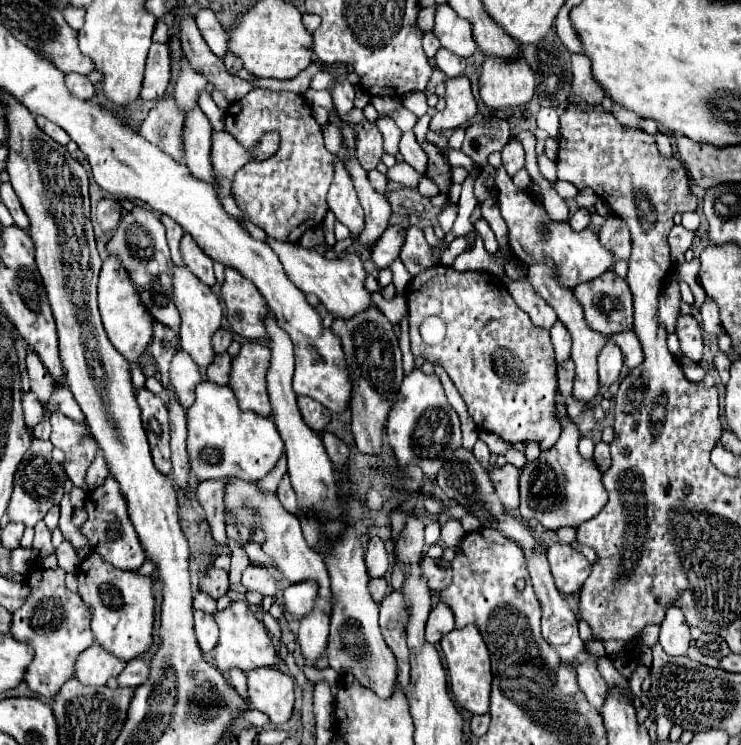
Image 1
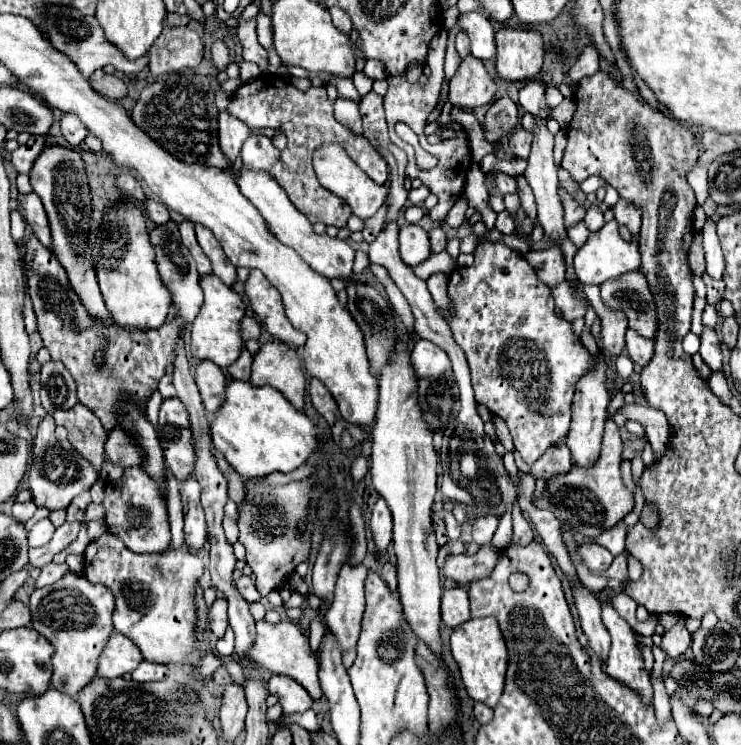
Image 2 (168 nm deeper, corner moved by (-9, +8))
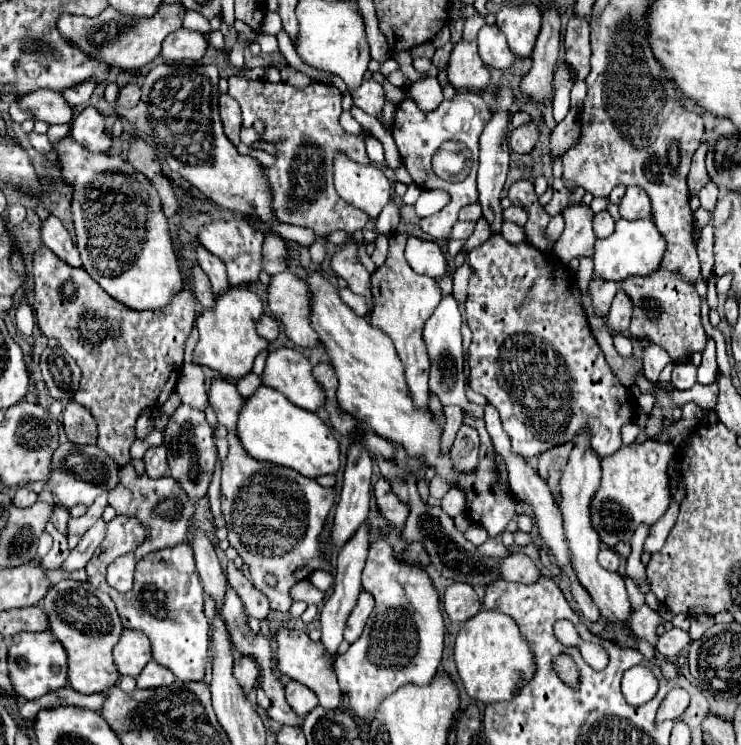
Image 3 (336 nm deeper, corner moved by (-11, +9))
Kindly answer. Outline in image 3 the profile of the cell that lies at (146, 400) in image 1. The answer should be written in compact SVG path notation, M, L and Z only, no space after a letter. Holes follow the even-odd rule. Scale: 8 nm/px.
M181 404L169 418L165 426L165 440L163 446L167 448L167 460L171 468L171 476L179 482L179 486L185 490L185 494L191 500L199 500L207 494L207 486L211 482L211 474L217 460L217 448L213 442L211 426L205 420L205 414Z

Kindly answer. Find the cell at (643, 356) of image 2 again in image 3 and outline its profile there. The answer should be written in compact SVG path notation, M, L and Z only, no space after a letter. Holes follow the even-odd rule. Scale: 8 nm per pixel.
M647 344L647 346L641 346L641 362L643 362L645 378L651 382L657 382L661 370L667 366L667 362L671 362L671 358L661 346Z

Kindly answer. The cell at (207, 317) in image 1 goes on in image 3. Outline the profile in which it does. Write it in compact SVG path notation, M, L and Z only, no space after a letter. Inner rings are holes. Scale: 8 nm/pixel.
M229 288L223 294L215 296L213 310L203 310L197 316L197 330L199 330L199 342L193 350L193 362L201 366L209 366L219 376L227 380L243 378L251 372L255 356L267 348L267 340L263 340L255 332L255 322L263 314L263 304L257 298L257 294L245 290L245 288Z

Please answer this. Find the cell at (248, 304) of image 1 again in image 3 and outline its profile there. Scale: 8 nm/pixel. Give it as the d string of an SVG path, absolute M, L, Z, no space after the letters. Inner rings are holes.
M285 270L281 274L271 276L267 288L267 304L293 344L303 348L319 344L319 338L309 324L307 284L295 278L295 274L289 274Z

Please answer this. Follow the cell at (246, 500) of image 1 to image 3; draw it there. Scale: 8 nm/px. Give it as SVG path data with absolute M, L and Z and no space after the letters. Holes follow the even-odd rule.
M361 590L357 604L351 610L351 616L347 618L347 628L345 628L345 640L347 642L355 642L361 636L363 626L369 618L371 610L373 610L373 598L371 598L371 594L367 594L367 590Z

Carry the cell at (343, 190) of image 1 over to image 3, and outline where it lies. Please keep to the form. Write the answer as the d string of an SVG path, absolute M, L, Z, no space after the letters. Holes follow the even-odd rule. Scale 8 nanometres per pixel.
M335 152L333 180L337 194L369 218L377 218L389 204L391 184L377 166L361 166L347 160L347 154Z

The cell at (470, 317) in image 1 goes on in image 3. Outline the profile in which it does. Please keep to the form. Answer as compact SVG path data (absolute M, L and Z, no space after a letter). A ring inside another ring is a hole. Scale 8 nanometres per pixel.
M501 234L491 236L487 242L483 242L481 246L477 246L477 248L473 248L469 252L469 264L475 270L475 274L469 280L467 306L465 306L465 320L467 320L467 324L469 324L471 332L473 332L473 340L471 340L471 346L469 346L471 388L477 394L483 394L489 400L489 404L493 404L499 410L499 416L501 416L501 422L503 422L503 430L509 434L511 446L525 460L529 460L533 456L539 456L539 454L543 454L545 450L549 450L553 446L559 446L559 444L565 444L565 442L573 440L573 436L585 424L589 424L593 436L601 440L601 456L607 456L607 454L613 454L615 450L619 450L619 446L621 446L621 428L623 428L623 424L627 424L627 422L633 420L635 398L627 394L627 400L625 400L625 390L627 388L613 376L609 364L605 362L605 356L603 356L599 344L595 342L595 338L593 338L593 334L589 330L589 324L587 324L587 318L585 318L583 310L577 306L577 302L569 294L569 284L571 284L571 272L569 272L569 268L557 264L553 258L551 258L551 266L549 266L549 262L545 258L547 256L543 256L535 246L527 246L527 244L523 244L523 246L511 246Z

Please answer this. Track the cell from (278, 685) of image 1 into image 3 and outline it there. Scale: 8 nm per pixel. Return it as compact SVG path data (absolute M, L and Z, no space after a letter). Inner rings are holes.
M289 680L285 684L285 694L287 694L287 702L289 706L293 708L293 712L297 716L307 716L311 708L317 706L317 696L307 688L307 686L301 686L299 682L293 682Z

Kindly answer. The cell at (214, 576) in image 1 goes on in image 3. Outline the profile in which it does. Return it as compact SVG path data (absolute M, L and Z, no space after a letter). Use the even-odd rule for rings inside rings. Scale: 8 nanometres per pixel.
M232 561L227 565L228 582L235 588L235 592L239 594L239 598L245 604L245 610L251 618L267 618L269 614L269 602L265 598L265 594L261 590L255 590L255 586L251 586L251 582L245 578L245 574L237 570Z

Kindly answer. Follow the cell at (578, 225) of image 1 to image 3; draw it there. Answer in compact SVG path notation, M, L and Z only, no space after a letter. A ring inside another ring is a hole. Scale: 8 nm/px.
M599 212L593 218L593 230L597 238L607 238L613 232L613 218L609 216L609 212Z

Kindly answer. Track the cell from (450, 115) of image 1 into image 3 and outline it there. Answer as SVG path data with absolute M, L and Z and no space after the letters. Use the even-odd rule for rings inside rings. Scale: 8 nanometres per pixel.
M459 42L453 48L447 76L455 90L481 92L491 86L491 72L477 54L477 42Z

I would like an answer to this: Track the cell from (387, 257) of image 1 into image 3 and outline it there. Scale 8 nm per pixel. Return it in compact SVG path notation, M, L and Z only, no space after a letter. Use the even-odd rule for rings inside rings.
M409 236L407 240L405 260L415 272L431 278L441 278L447 268L447 260L439 244L433 240L421 240L415 236Z

